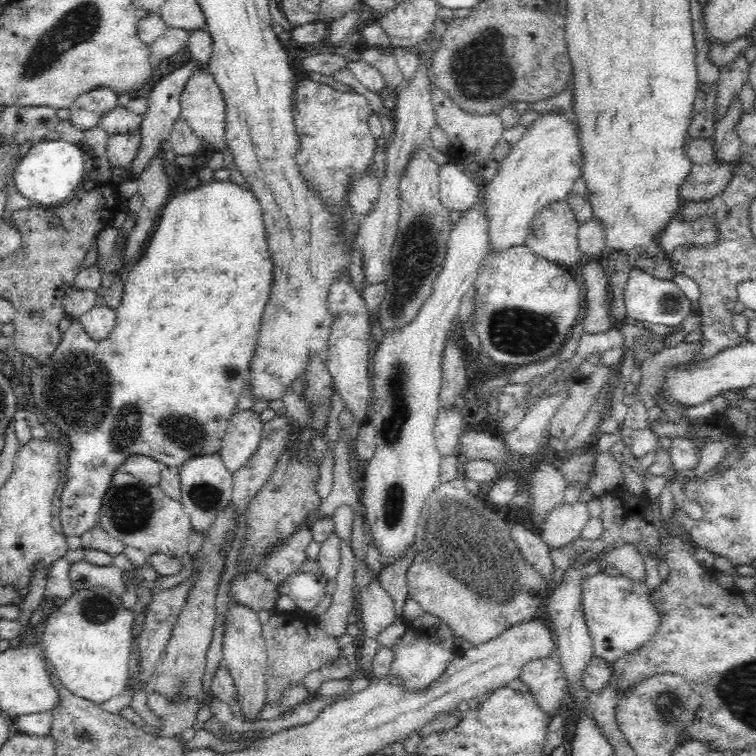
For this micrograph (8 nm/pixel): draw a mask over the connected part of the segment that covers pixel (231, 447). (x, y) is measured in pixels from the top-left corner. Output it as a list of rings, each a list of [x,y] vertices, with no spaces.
[[[240,410],[232,415],[219,451],[228,472],[234,474],[248,465],[259,446],[262,432],[263,422],[253,410]]]

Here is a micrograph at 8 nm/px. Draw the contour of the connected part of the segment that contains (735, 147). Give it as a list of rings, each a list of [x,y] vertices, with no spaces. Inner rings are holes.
[[[735,99],[726,112],[724,118],[715,122],[713,139],[713,153],[715,159],[722,164],[731,164],[742,161],[741,147],[744,143],[735,133],[735,126],[740,113],[744,110],[739,99]]]

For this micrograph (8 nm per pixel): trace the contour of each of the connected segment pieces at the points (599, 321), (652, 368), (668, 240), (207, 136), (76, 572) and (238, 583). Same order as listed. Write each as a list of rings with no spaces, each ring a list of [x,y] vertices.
[[[602,259],[583,262],[582,278],[585,282],[586,316],[583,318],[585,331],[603,333],[615,329],[610,318],[611,293],[608,273]]]
[[[678,343],[661,348],[657,353],[650,355],[638,365],[641,368],[641,380],[635,391],[625,394],[623,403],[632,406],[634,402],[643,402],[646,407],[655,405],[655,395],[658,392],[660,380],[666,376],[666,370],[686,364],[699,349],[697,343]]]
[[[672,217],[665,226],[664,232],[656,238],[666,254],[670,254],[682,243],[696,243],[705,245],[718,238],[713,218],[703,217],[694,222],[682,222]]]
[[[206,69],[196,71],[186,83],[181,99],[181,116],[186,119],[194,134],[202,141],[212,144],[216,150],[224,150],[226,142],[226,104],[214,75]]]
[[[86,559],[70,563],[68,581],[75,591],[104,587],[119,597],[127,590],[125,575],[114,564],[96,566]]]
[[[256,572],[236,574],[230,580],[230,602],[249,606],[256,612],[266,609],[274,614],[276,612],[274,603],[279,595],[275,589],[277,586],[279,585],[270,583],[264,575]]]

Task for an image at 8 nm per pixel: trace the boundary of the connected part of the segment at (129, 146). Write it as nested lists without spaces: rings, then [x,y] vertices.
[[[136,129],[131,133],[109,135],[106,146],[106,154],[110,165],[130,167],[138,150],[140,150],[142,133]]]

